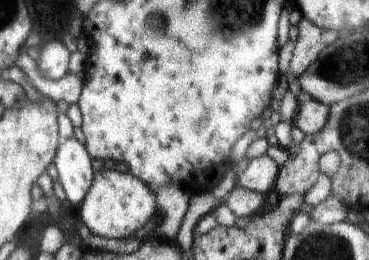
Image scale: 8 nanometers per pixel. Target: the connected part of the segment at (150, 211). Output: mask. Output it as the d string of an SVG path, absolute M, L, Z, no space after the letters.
M102 168L94 174L92 185L79 205L79 214L81 223L95 236L126 239L158 215L158 209L154 192L138 177Z

